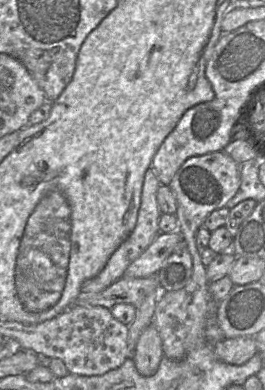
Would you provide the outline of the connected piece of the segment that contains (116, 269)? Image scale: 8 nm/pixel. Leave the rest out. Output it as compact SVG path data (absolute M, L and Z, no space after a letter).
M149 167L144 176L141 204L139 207L137 222L134 229L113 252L101 272L95 277L88 279L82 283L80 287L81 294L101 292L112 283L121 279L127 267L144 252L144 250L154 241L156 236L160 233L159 217L161 215L161 210L157 202L157 190L160 184L161 183L158 180L154 170Z

